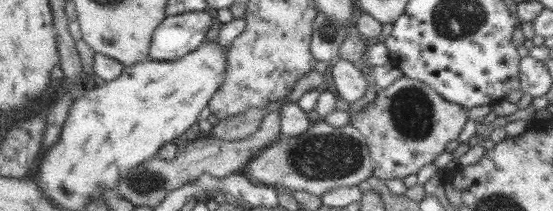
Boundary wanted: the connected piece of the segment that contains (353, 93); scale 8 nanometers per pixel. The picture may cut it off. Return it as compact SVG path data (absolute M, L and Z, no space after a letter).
M344 59L332 62L327 75L331 75L330 80L334 81L334 87L340 95L339 99L348 104L362 100L370 83L358 66Z

